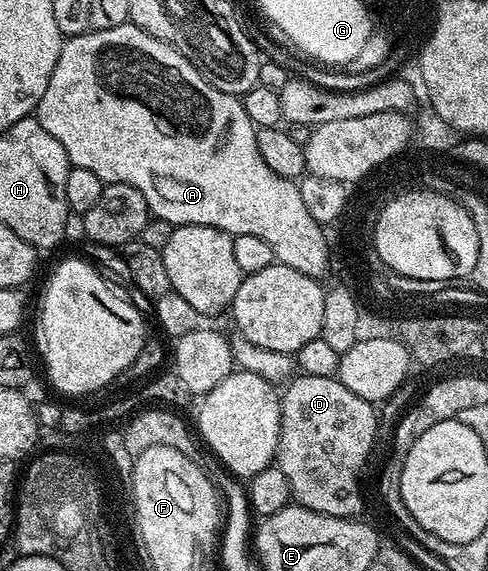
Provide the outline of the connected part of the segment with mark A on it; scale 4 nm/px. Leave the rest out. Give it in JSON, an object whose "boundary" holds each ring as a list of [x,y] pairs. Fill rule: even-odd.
{"boundary":[[[130,21],[114,29],[101,31],[89,29],[82,35],[67,36],[60,50],[58,65],[54,65],[54,73],[50,73],[50,85],[46,85],[46,93],[42,93],[42,101],[36,106],[34,117],[40,122],[42,129],[46,129],[46,133],[50,133],[50,137],[54,137],[54,141],[58,141],[62,149],[66,149],[66,157],[71,166],[90,169],[90,173],[98,173],[98,177],[106,185],[109,183],[134,185],[134,189],[138,189],[142,197],[146,197],[149,212],[155,218],[157,215],[162,222],[168,223],[167,225],[172,227],[210,225],[222,229],[231,236],[250,233],[253,237],[262,237],[262,241],[270,244],[270,249],[274,249],[276,254],[277,263],[286,265],[290,269],[298,269],[298,273],[306,273],[311,279],[323,280],[324,274],[330,271],[330,250],[324,239],[324,227],[318,221],[314,221],[314,217],[310,217],[306,204],[302,202],[299,186],[293,180],[274,173],[269,165],[266,165],[256,140],[258,128],[250,121],[243,102],[235,95],[227,95],[214,89],[214,85],[210,85],[210,81],[206,81],[206,77],[202,77],[198,69],[190,65],[186,57],[182,57],[182,53],[178,53],[168,43],[158,41],[158,37],[150,37],[150,33],[138,29]]]}

